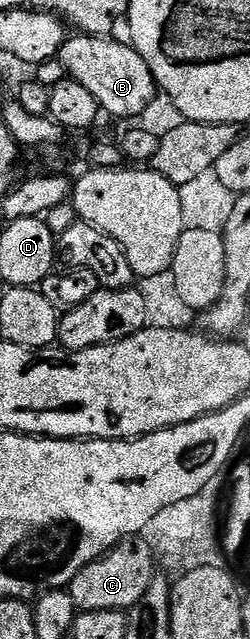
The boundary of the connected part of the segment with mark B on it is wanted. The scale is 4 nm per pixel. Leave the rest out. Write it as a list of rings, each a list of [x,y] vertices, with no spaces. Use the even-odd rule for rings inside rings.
[[[79,33],[74,37],[67,41],[57,57],[64,64],[67,75],[84,84],[84,88],[96,96],[99,107],[105,113],[107,110],[118,118],[137,119],[152,104],[156,95],[154,76],[145,60],[133,45],[125,41],[113,42],[115,39],[110,36]]]

